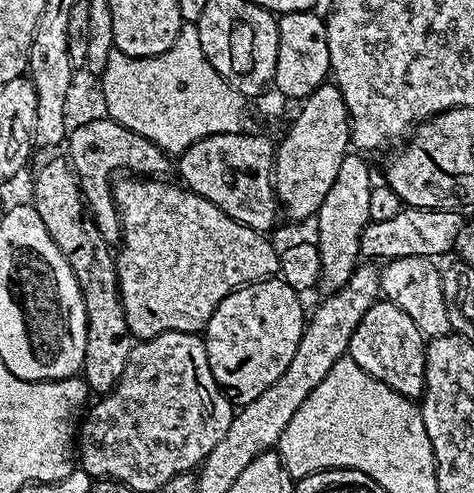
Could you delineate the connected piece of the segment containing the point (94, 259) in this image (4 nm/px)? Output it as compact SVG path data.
M67 157L52 158L37 168L36 179L32 182L32 198L38 216L42 216L42 224L46 224L46 232L50 232L50 240L58 244L62 256L66 256L66 264L70 264L70 272L74 272L78 280L78 288L82 292L82 304L86 308L86 352L82 377L93 395L103 396L119 384L122 372L126 368L126 360L130 360L130 352L134 345L132 333L126 324L126 312L122 308L120 299L113 247L102 236L102 232L98 232L98 224L94 224L92 214L88 211L88 203L84 201L84 194L80 190L80 182Z

